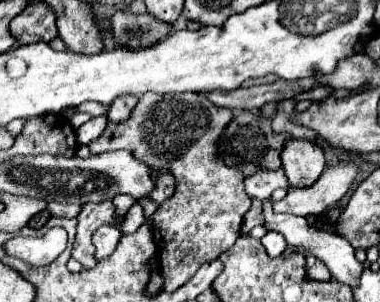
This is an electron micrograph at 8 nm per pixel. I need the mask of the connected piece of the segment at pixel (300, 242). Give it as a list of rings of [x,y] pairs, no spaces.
[[[261,200],[263,202],[263,226],[271,232],[279,232],[283,234],[283,238],[287,240],[287,244],[291,246],[303,246],[305,250],[309,250],[313,256],[317,256],[327,268],[329,272],[333,274],[335,280],[347,284],[347,286],[353,286],[363,270],[363,264],[357,262],[355,258],[355,250],[353,246],[339,234],[333,234],[333,232],[327,232],[327,230],[319,230],[315,226],[311,226],[307,222],[307,218],[303,216],[291,216],[291,214],[277,214],[273,212],[271,208],[271,202],[269,200]]]

